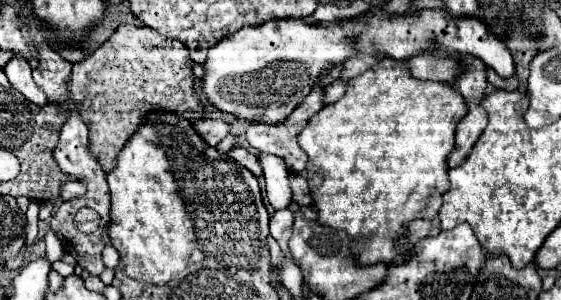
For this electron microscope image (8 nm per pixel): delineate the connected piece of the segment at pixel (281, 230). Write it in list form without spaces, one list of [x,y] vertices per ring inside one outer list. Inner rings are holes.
[[[277,210],[271,216],[271,236],[279,242],[283,256],[289,258],[289,260],[293,260],[289,246],[287,246],[289,236],[291,236],[291,226],[293,226],[293,212],[291,210]]]

